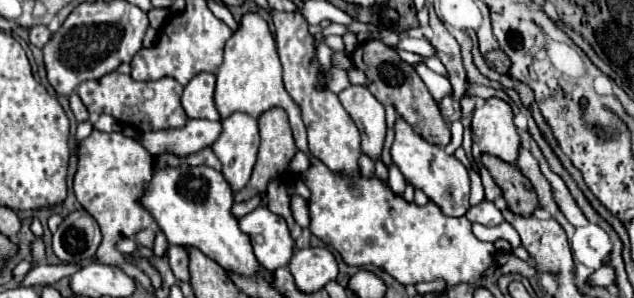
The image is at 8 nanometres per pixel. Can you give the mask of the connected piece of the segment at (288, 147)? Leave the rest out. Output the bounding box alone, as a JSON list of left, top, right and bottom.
[235,108,297,202]

